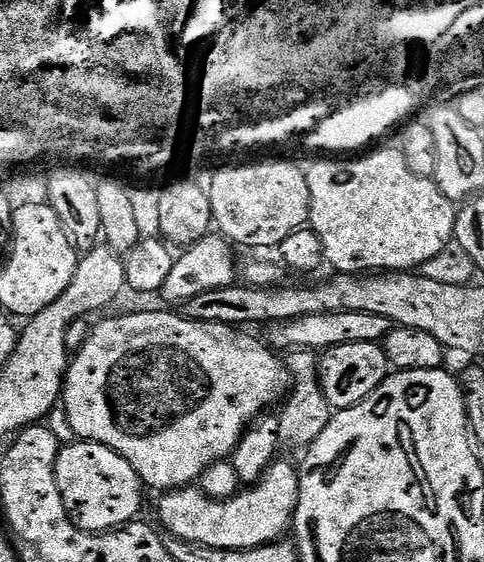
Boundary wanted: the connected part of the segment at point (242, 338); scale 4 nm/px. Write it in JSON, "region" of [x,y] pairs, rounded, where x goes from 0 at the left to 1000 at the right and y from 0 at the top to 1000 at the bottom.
{"region":[[[291,552],[285,559],[250,559],[244,566],[217,566],[194,578],[182,601],[149,632],[143,660],[134,665],[134,692],[130,696],[130,724],[143,742],[143,758],[161,781],[180,786],[202,786],[227,794],[238,806],[254,811],[271,833],[289,847],[302,867],[318,865],[324,875],[347,875],[390,868],[413,852],[415,842],[436,826],[467,820],[490,799],[494,783],[512,765],[517,751],[541,733],[554,731],[562,715],[579,717],[591,706],[593,689],[601,680],[601,665],[579,644],[574,632],[545,607],[521,601],[521,593],[486,580],[463,580],[450,573],[401,573],[372,557],[347,559],[341,552]]]}

